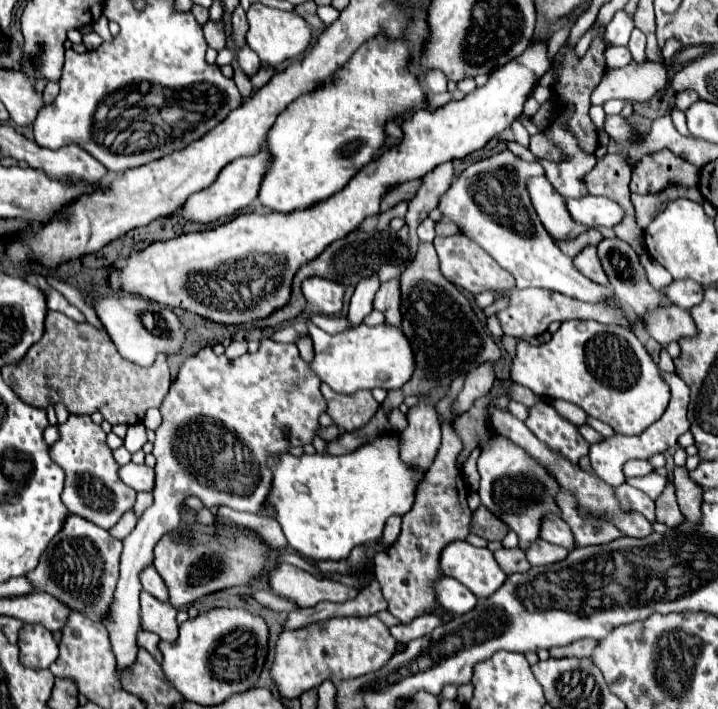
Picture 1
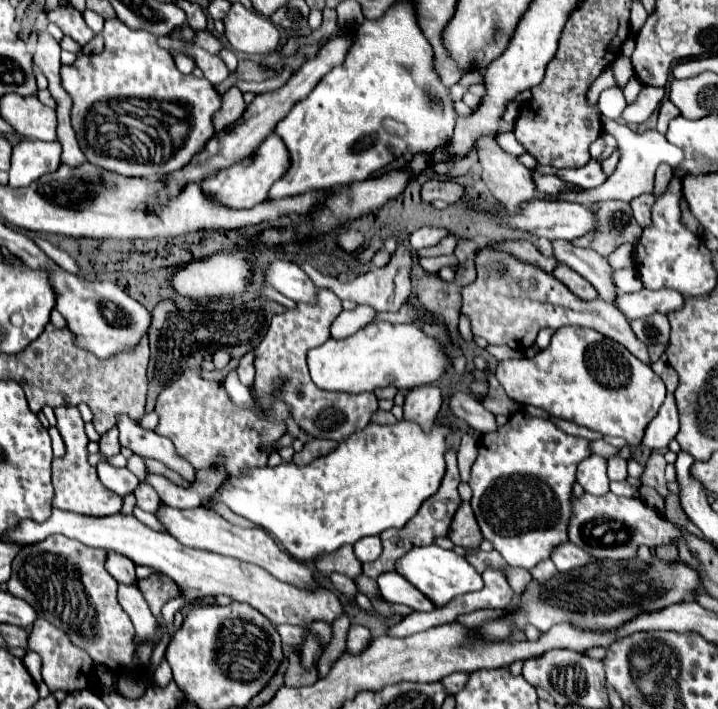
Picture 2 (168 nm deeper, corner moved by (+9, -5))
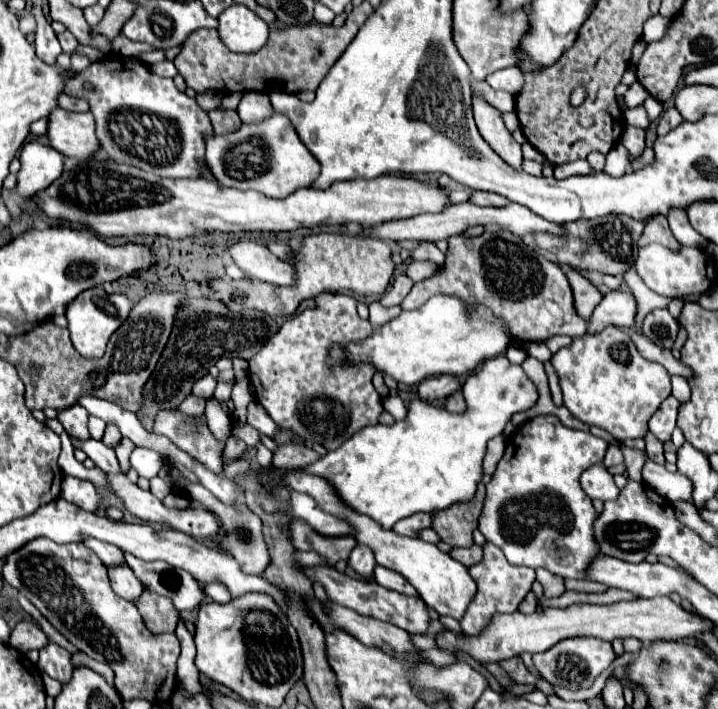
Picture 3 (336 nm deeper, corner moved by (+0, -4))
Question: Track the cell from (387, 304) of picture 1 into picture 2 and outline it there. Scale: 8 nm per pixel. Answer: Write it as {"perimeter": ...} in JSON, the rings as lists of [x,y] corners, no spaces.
{"perimeter":[[[399,239],[397,241],[397,251],[391,255],[391,259],[389,259],[389,263],[385,267],[381,267],[379,271],[369,271],[365,275],[359,275],[359,277],[351,279],[349,283],[339,283],[337,279],[313,269],[309,263],[296,261],[296,264],[313,279],[319,289],[333,289],[335,295],[339,295],[339,299],[349,299],[349,301],[355,301],[357,305],[369,305],[375,311],[391,311],[391,313],[399,311],[401,305],[405,303],[407,295],[411,295],[411,291],[413,291],[413,277],[411,277],[413,263],[415,263],[415,259],[411,255],[409,239]]]}

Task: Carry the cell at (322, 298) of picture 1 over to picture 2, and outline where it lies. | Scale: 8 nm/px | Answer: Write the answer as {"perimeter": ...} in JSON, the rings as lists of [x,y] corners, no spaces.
{"perimeter":[[[275,261],[267,271],[267,281],[285,297],[297,303],[317,303],[317,285],[313,279],[295,263]]]}

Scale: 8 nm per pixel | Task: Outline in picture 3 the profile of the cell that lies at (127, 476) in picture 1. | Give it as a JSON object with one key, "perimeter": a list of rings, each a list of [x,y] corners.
{"perimeter":[[[70,436],[72,440],[72,446],[76,450],[82,450],[86,452],[86,456],[100,468],[100,470],[116,470],[120,472],[120,466],[118,466],[118,460],[114,456],[114,450],[104,446],[100,440],[94,440],[94,438],[88,438],[88,440],[80,440],[80,438],[74,438]]]}

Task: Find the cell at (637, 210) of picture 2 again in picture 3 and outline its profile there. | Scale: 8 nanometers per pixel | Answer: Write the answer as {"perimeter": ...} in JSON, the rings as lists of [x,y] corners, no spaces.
{"perimeter":[[[654,218],[644,228],[644,234],[640,238],[640,246],[648,246],[652,242],[658,242],[658,244],[674,250],[674,252],[678,252],[678,248],[680,248],[678,240],[672,236],[672,232],[668,228],[668,220],[666,218]]]}

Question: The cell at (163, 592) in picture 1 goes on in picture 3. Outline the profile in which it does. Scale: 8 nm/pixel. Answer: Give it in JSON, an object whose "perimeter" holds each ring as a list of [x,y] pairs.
{"perimeter":[[[82,536],[82,544],[88,546],[106,566],[112,566],[112,562],[124,562],[124,554],[118,546],[112,546],[108,542],[102,542],[90,536]]]}

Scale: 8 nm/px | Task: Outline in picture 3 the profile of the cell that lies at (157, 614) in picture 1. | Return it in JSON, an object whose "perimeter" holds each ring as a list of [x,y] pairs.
{"perimeter":[[[116,564],[108,568],[108,576],[112,582],[112,590],[122,596],[124,600],[136,600],[142,594],[142,582],[134,576],[134,572],[130,570],[128,564]]]}

